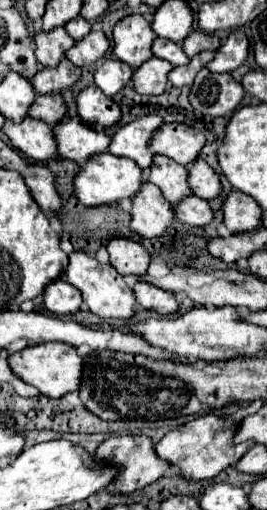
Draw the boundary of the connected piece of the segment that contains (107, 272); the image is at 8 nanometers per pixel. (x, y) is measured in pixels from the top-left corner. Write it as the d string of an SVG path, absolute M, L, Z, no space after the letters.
M73 251L69 253L65 279L81 291L83 301L87 303L89 311L99 315L101 319L131 319L133 317L133 303L135 303L133 291L127 287L123 277L111 265L97 261L85 251Z

